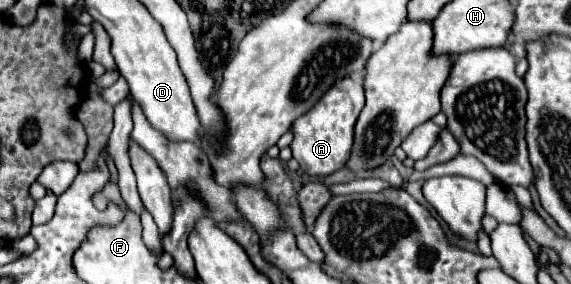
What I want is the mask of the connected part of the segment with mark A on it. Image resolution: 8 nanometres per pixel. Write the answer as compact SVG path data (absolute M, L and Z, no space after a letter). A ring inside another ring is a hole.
M345 76L343 80L337 80L311 108L311 112L305 112L295 120L291 126L293 132L293 158L299 162L301 170L311 176L327 176L339 168L343 168L351 152L353 144L353 126L357 122L357 116L365 104L363 86L361 80L355 80L351 76Z

